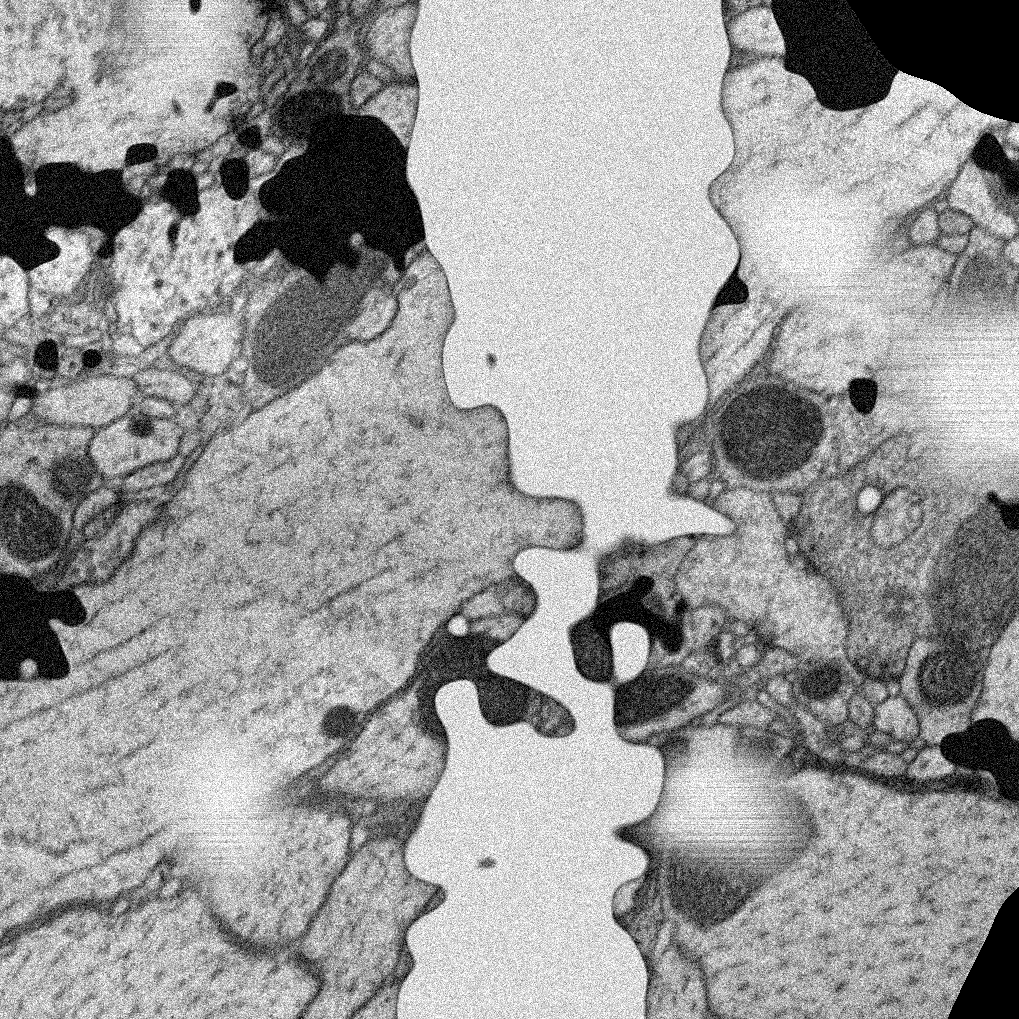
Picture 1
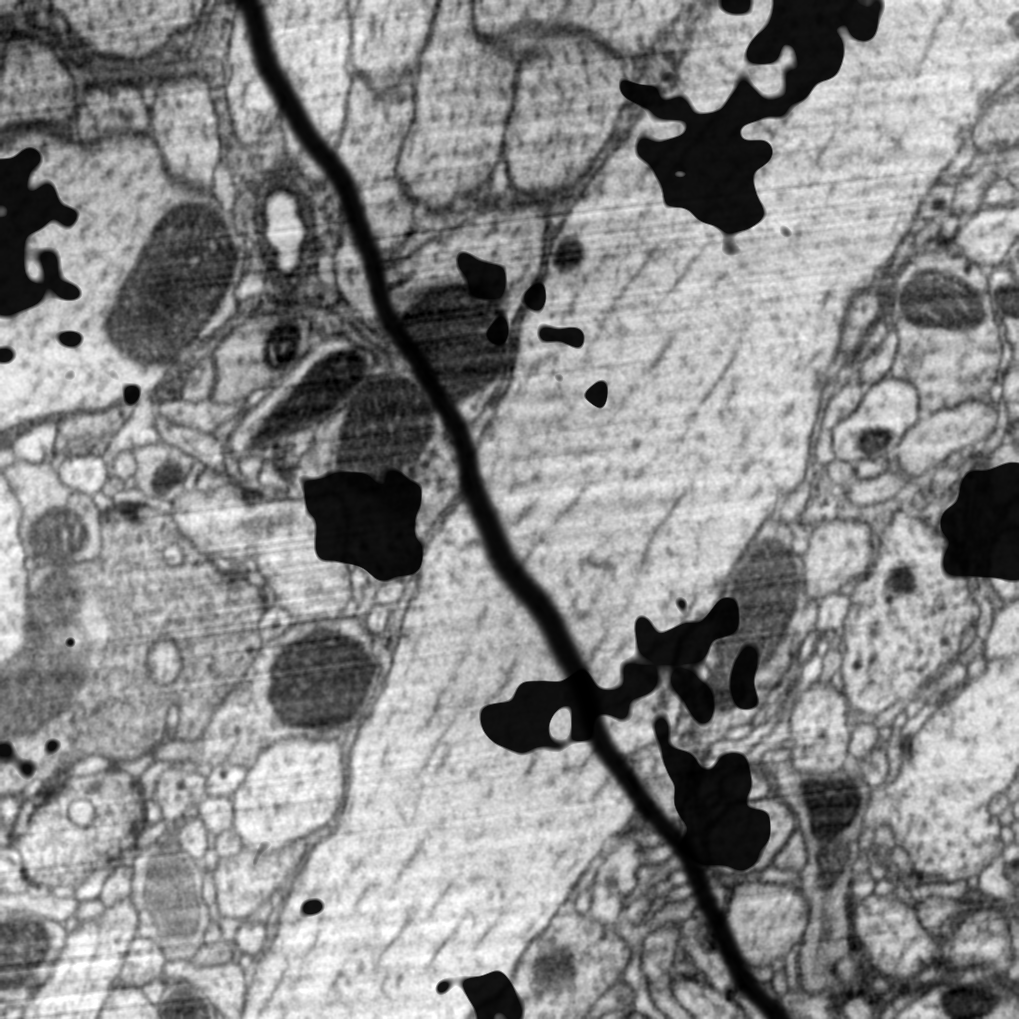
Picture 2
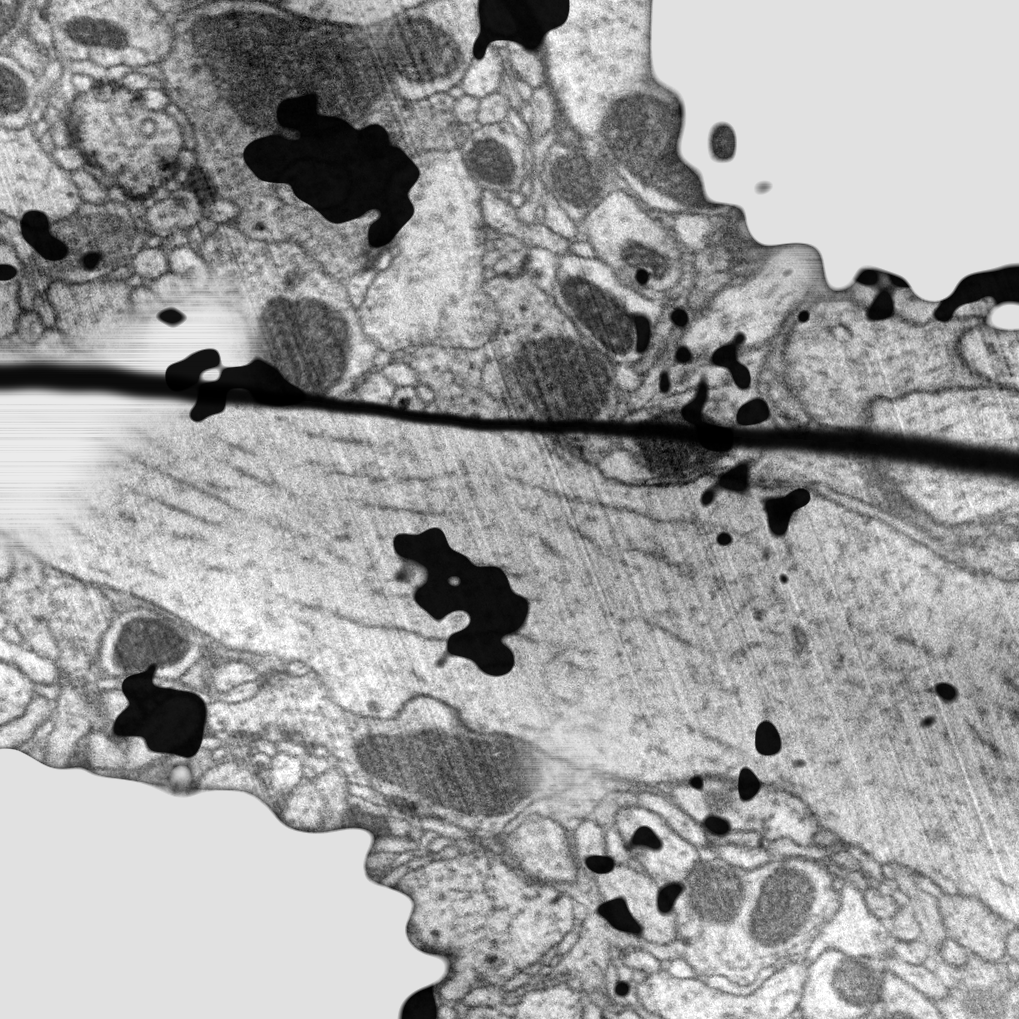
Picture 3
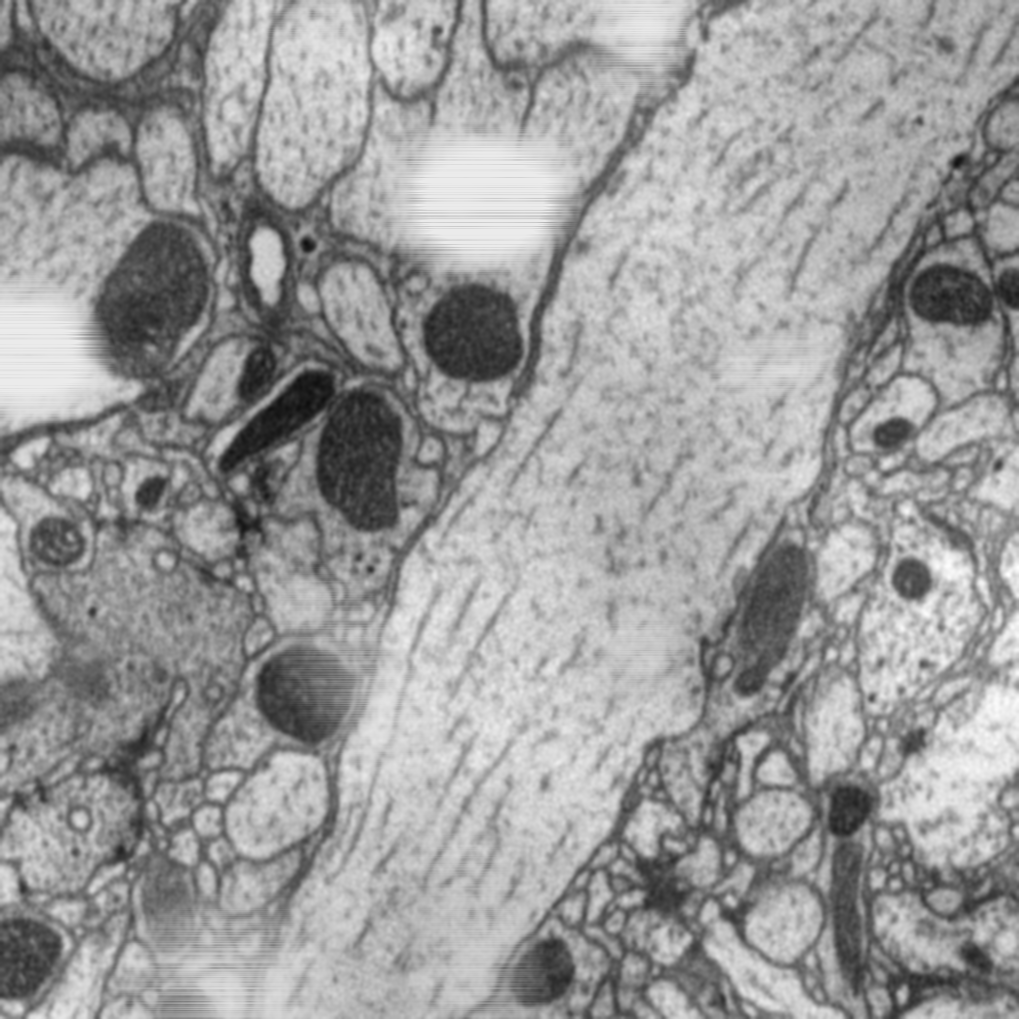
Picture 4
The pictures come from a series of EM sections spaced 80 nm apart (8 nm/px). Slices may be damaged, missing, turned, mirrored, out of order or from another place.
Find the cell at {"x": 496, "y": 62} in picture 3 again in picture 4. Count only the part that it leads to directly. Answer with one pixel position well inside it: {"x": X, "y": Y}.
{"x": 73, "y": 482}

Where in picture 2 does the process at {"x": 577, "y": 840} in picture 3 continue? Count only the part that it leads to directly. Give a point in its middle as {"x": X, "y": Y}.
{"x": 871, "y": 492}

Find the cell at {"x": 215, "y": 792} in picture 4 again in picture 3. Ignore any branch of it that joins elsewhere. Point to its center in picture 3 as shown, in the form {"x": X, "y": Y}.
{"x": 186, "y": 262}

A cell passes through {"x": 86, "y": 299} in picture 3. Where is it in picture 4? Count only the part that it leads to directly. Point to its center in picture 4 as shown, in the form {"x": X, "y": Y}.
{"x": 244, "y": 887}

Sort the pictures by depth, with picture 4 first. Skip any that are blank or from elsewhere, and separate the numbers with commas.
4, 2, 1, 3

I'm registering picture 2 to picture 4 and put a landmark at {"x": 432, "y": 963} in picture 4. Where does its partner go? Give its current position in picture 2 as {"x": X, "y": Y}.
{"x": 437, "y": 960}

